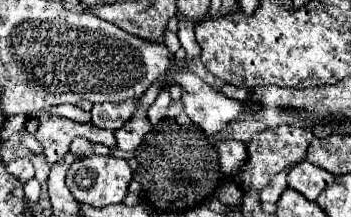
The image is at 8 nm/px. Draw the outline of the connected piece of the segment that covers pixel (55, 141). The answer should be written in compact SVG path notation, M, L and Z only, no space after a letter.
M41 116L39 128L35 132L35 138L41 142L43 156L49 164L57 164L69 152L69 144L77 136L85 136L109 148L117 146L115 130L103 130L103 128L93 126L91 122L77 124L73 120L65 120L59 116Z

